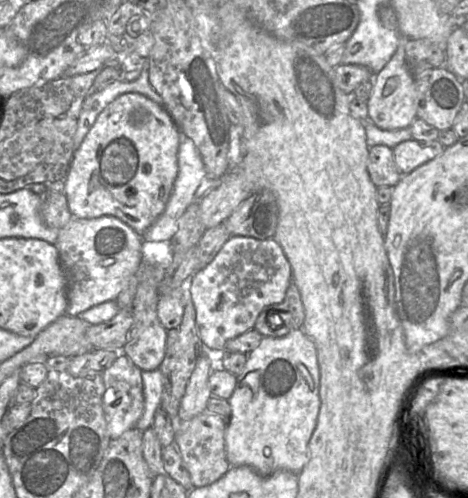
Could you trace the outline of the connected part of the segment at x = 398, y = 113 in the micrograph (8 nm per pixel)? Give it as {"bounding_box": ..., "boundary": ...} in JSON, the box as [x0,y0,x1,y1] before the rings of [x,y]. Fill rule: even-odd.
{"bounding_box":[367,35,416,130],"boundary":[[[400,35],[396,52],[389,62],[374,75],[374,85],[371,96],[367,100],[368,118],[370,122],[384,130],[410,127],[416,115],[415,77],[406,63],[405,45],[407,37]]]}

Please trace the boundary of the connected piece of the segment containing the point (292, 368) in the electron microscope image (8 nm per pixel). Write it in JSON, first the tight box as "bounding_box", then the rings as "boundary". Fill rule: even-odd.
{"bounding_box":[225,329,320,476],"boundary":[[[292,329],[283,337],[262,337],[258,347],[248,354],[228,401],[231,414],[226,419],[225,450],[231,466],[246,465],[263,476],[278,471],[300,472],[309,461],[309,441],[320,411],[320,370],[314,341],[303,329]]]}

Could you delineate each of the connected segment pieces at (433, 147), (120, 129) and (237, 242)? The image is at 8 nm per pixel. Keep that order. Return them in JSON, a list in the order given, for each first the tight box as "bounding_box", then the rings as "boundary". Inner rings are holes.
[{"bounding_box":[393,139,444,176],"boundary":[[[438,139],[432,141],[406,140],[393,148],[394,162],[402,176],[434,159],[444,151],[444,148]]]},{"bounding_box":[64,93,179,236],"boundary":[[[124,93],[111,102],[74,152],[64,194],[73,217],[94,219],[114,216],[142,236],[160,217],[170,198],[178,173],[179,129],[167,110],[139,93]]]},{"bounding_box":[190,236,291,350],"boundary":[[[231,236],[216,257],[193,275],[190,293],[196,310],[197,330],[204,347],[224,350],[228,340],[254,329],[256,320],[265,307],[279,304],[284,300],[291,281],[291,266],[274,238],[258,240],[251,237]]]}]

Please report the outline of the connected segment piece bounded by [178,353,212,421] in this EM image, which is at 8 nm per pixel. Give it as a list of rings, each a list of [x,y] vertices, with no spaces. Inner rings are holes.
[[[203,353],[197,360],[195,369],[187,383],[186,392],[181,400],[178,417],[188,421],[207,411],[207,403],[212,397],[209,387],[211,362]]]

